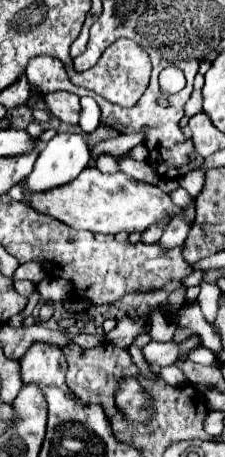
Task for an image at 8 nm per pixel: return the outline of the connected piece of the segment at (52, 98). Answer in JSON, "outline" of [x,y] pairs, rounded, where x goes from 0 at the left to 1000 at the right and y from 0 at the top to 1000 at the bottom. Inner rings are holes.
{"outline":[[[227,201],[200,210],[200,223],[227,249],[253,254],[271,267],[316,271],[316,276],[351,271],[351,245],[360,245],[351,210],[316,201]]]}

